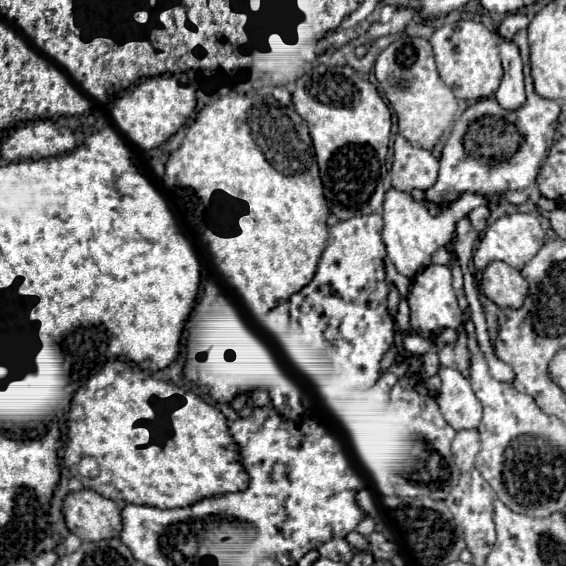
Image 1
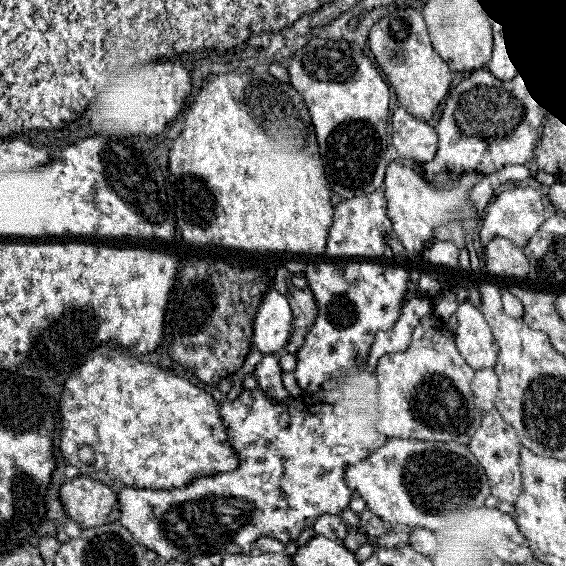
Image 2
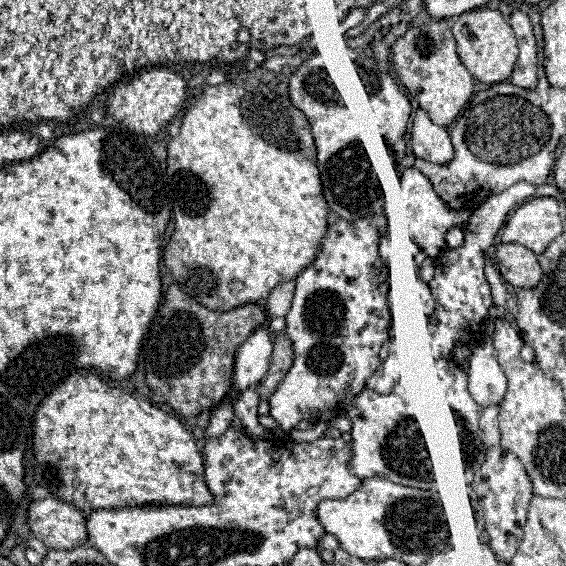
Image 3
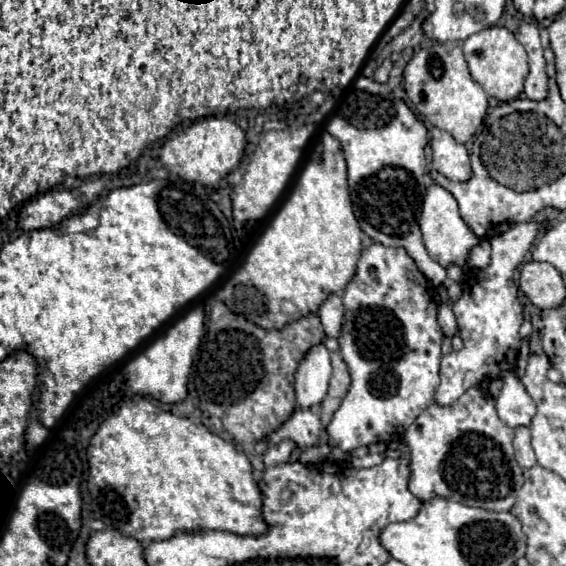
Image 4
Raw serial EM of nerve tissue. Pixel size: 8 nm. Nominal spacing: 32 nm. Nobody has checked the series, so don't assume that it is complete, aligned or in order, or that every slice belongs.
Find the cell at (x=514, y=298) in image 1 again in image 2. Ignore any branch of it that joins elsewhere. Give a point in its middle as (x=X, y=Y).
(x=505, y=263)

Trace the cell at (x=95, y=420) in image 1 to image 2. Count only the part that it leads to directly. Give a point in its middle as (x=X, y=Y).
(x=151, y=429)

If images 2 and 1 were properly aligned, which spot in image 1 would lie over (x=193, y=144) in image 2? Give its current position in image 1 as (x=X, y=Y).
(x=190, y=156)

